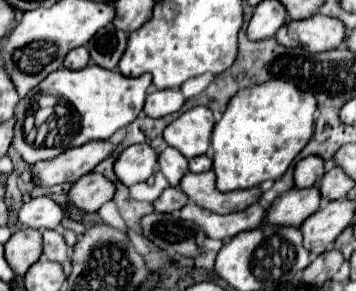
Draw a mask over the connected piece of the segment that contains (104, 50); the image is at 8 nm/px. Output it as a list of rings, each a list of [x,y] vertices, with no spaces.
[[[115,26],[101,28],[87,44],[91,60],[107,70],[115,70],[125,48],[127,48],[127,32],[121,32]]]

